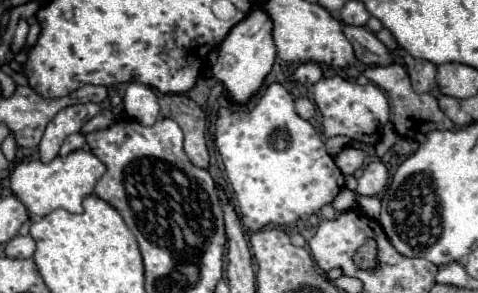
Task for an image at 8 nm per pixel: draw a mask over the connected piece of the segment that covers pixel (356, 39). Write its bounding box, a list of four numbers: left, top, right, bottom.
[344,25,392,65]

